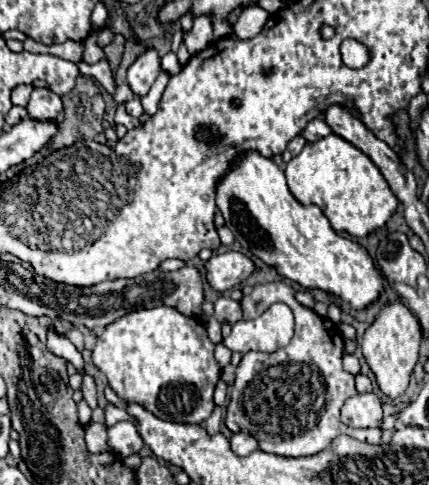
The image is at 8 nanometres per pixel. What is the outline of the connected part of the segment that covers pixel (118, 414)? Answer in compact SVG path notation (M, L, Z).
M106 403L104 413L106 413L106 425L108 425L108 427L110 427L110 425L114 425L114 423L118 423L118 421L122 421L122 419L132 421L132 417L130 417L124 409L118 409L118 407L114 407L112 403Z

